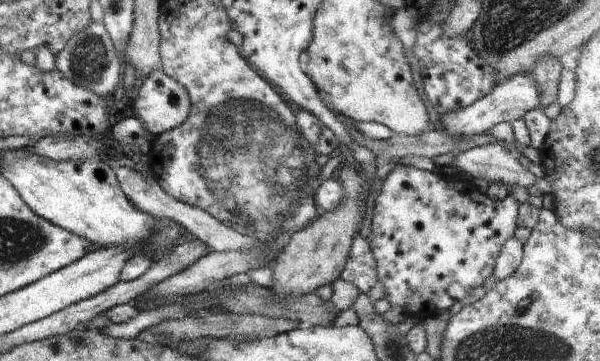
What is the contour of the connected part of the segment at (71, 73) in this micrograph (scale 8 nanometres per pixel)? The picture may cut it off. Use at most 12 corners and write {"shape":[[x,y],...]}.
{"shape":[[104,22],[76,33],[55,69],[101,98],[121,64]]}

